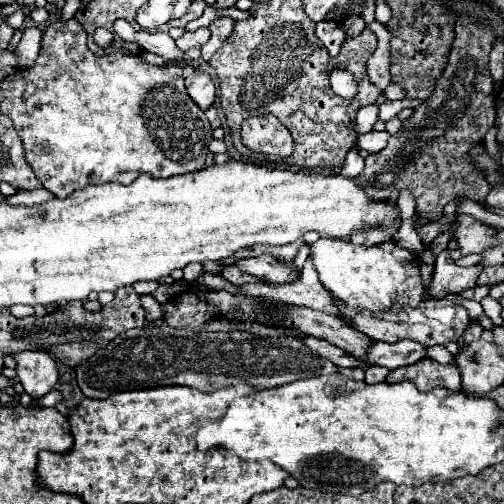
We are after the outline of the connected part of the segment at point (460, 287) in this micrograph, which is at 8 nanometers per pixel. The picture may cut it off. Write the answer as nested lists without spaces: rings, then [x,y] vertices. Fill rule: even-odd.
[[[443,251],[441,255],[437,255],[431,281],[425,285],[427,293],[433,299],[443,299],[449,293],[459,295],[461,291],[475,287],[475,281],[479,277],[481,269],[483,269],[481,265],[457,267],[457,265],[453,265],[453,259],[451,259],[449,251]]]

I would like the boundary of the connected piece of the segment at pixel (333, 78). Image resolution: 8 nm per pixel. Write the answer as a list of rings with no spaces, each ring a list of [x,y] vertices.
[[[335,67],[335,69],[331,69],[331,73],[329,73],[329,81],[331,81],[331,89],[333,89],[339,97],[343,97],[343,99],[353,99],[353,97],[355,97],[355,93],[357,93],[357,83],[355,83],[355,77],[353,77],[349,71]]]

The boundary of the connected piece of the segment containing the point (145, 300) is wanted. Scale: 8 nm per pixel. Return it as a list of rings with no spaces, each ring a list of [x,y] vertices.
[[[141,295],[141,303],[143,303],[143,309],[147,311],[147,321],[157,321],[157,319],[163,319],[165,317],[161,305],[153,297]]]

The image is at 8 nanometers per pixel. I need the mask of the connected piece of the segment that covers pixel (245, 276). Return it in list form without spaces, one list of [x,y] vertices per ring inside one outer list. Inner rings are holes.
[[[225,267],[223,269],[223,279],[227,279],[229,283],[233,283],[233,285],[245,285],[245,283],[259,283],[259,279],[257,277],[253,277],[253,275],[249,275],[249,273],[243,273],[241,269],[237,269],[237,267]]]

